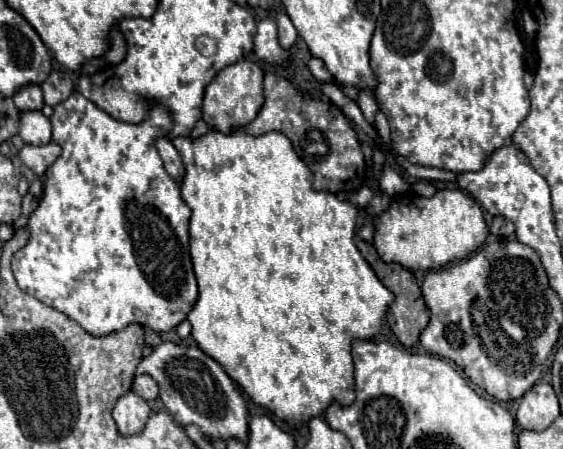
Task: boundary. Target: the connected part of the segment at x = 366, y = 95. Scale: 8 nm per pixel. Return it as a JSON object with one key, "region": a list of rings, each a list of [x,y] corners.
{"region":[[[364,88],[361,90],[357,104],[361,112],[363,112],[366,120],[376,129],[375,114],[379,107],[375,100],[374,92],[370,88]]]}

